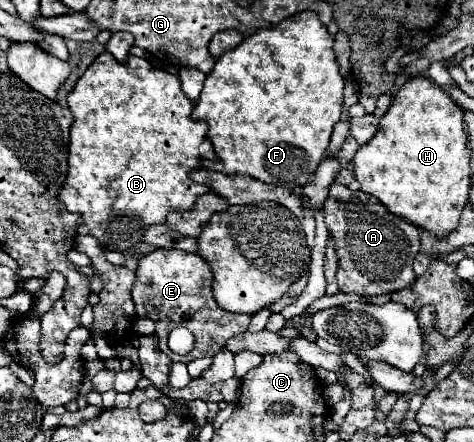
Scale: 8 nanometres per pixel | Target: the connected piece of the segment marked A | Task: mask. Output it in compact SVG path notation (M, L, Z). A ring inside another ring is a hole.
M333 184L329 198L325 200L325 224L335 240L335 250L339 256L337 282L339 290L345 294L389 294L403 290L415 282L413 260L419 252L419 230L403 218L389 214L379 202L369 210L359 200L373 200L363 192L353 192L347 186ZM347 222L351 222L351 232L347 232Z

